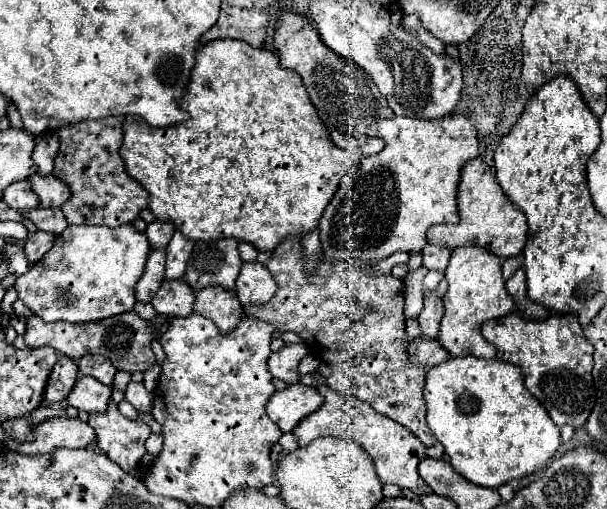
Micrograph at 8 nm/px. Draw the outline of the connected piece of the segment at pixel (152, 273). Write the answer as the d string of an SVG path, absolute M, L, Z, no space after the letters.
M153 249L149 253L145 273L135 285L135 297L141 303L149 303L165 279L165 249Z

